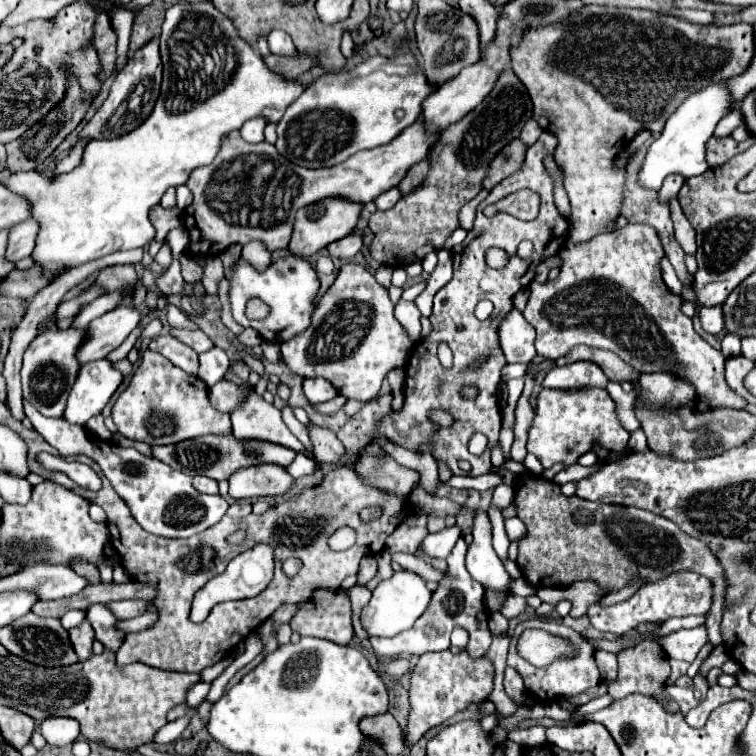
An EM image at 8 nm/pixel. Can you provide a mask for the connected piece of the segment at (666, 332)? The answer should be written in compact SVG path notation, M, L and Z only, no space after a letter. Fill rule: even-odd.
M626 224L610 234L600 234L596 238L592 238L592 242L580 242L580 244L574 244L574 242L566 242L566 248L560 250L560 256L564 256L564 264L560 268L560 276L554 280L554 282L546 282L546 284L536 284L532 282L530 284L530 300L528 300L528 306L524 310L524 318L528 324L532 324L532 328L536 330L536 352L542 354L542 356L548 356L550 360L558 360L560 356L564 356L568 350L572 350L574 346L592 346L592 348L602 348L602 350L610 350L614 354L618 354L624 362L632 364L636 370L640 372L660 372L660 370L670 370L670 372L676 372L678 376L684 376L686 380L690 380L690 384L696 388L696 394L700 396L702 402L706 402L710 408L744 408L746 406L746 400L740 398L738 394L734 394L726 380L724 380L724 356L720 350L712 348L692 326L692 320L680 310L682 306L682 296L676 296L668 290L668 286L664 284L662 280L662 272L660 272L660 260L664 258L664 248L662 248L662 242L660 238L656 236L656 230L648 224Z

